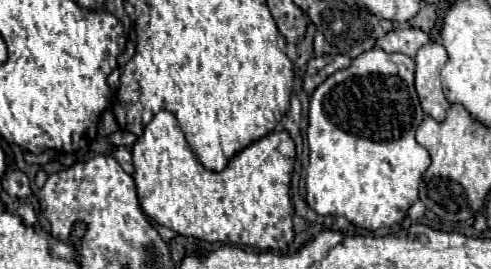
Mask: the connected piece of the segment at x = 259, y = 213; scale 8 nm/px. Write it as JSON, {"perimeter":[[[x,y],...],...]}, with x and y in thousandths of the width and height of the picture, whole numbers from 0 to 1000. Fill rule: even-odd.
{"perimeter":[[[324,413],[308,457],[295,472],[291,502],[271,539],[271,621],[275,688],[283,725],[283,762],[291,792],[316,814],[324,836],[352,851],[365,874],[389,874],[426,903],[466,903],[466,911],[511,911],[532,926],[580,933],[597,896],[597,755],[589,732],[593,636],[601,606],[601,532],[593,502],[572,480],[556,487],[507,546],[487,561],[462,621],[442,643],[418,628],[397,584],[393,554],[373,509],[360,442],[344,413]]]}

